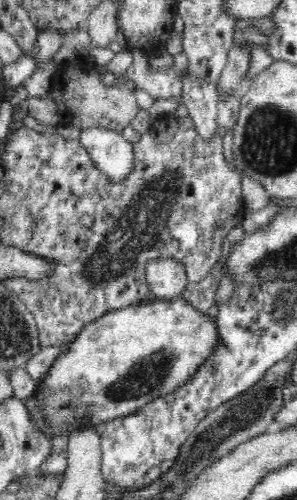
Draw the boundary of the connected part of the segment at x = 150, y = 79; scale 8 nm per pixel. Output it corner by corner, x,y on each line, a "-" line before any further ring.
133,49
131,51
133,62
125,70
125,78
129,84
133,84
139,90
145,90
154,100
159,98
173,98
181,106
182,80
178,73
173,70
150,70
148,68
148,57
141,51

